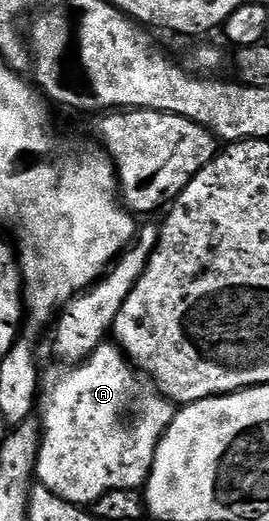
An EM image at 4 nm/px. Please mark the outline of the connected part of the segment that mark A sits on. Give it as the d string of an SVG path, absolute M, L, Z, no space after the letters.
M113 341L102 343L101 346L95 349L95 353L88 355L81 364L70 366L66 371L69 372L66 373L65 379L59 380L49 391L49 408L45 411L45 423L43 422L43 430L41 432L41 447L37 451L37 469L35 472L40 486L47 488L48 491L55 493L59 497L63 497L67 502L78 505L92 505L97 502L99 497L103 497L115 489L132 491L144 488L145 481L153 468L159 441L164 437L165 430L167 430L173 420L175 404L161 394L148 378L142 376L141 372L125 358L125 352Z

